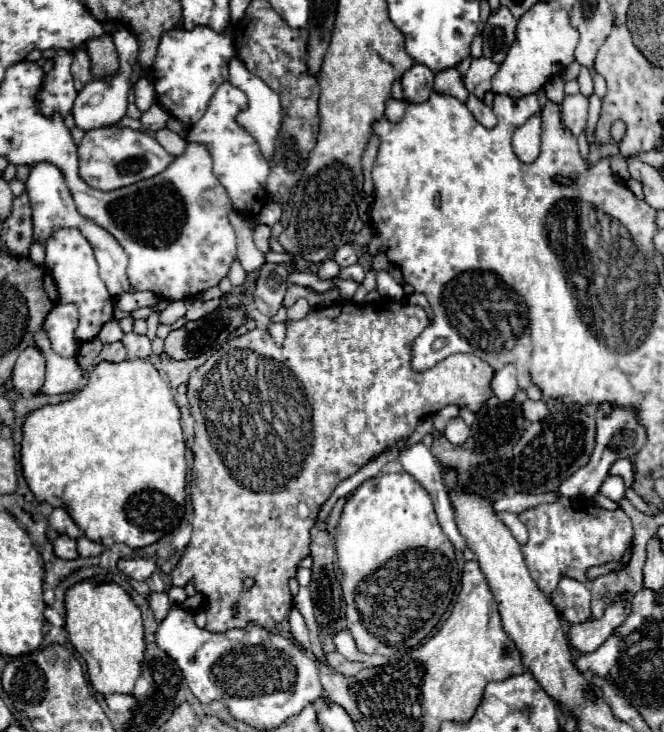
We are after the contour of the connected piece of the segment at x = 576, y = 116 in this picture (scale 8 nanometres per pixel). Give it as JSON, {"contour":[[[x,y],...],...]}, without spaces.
{"contour":[[[582,94],[566,96],[560,108],[562,108],[560,114],[562,114],[564,128],[568,128],[574,136],[580,136],[588,120],[588,98],[584,98]]]}

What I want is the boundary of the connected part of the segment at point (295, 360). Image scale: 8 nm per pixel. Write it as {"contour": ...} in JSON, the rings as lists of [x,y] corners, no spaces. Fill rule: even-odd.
{"contour":[[[376,300],[366,304],[354,304],[354,302],[336,302],[332,306],[310,310],[302,320],[288,320],[286,322],[286,338],[278,346],[268,330],[254,328],[246,332],[244,336],[238,336],[230,340],[226,346],[216,350],[200,368],[196,368],[188,382],[188,408],[194,416],[194,464],[192,464],[192,482],[190,482],[190,498],[194,508],[194,520],[192,520],[192,540],[186,546],[180,562],[172,570],[170,578],[172,584],[188,584],[194,582],[196,590],[206,598],[206,630],[210,632],[226,632],[232,628],[246,628],[248,624],[260,624],[260,628],[268,628],[270,632],[286,618],[286,614],[292,610],[292,594],[288,590],[288,580],[296,576],[298,564],[302,558],[310,554],[310,528],[318,520],[318,510],[328,500],[328,492],[334,492],[334,488],[344,480],[350,478],[354,472],[358,472],[370,458],[378,456],[382,450],[390,448],[400,438],[406,438],[414,432],[416,424],[424,420],[430,414],[436,414],[448,404],[456,406],[468,406],[472,412],[478,412],[482,404],[492,396],[492,376],[494,368],[472,354],[454,354],[444,360],[440,360],[434,368],[426,372],[414,372],[410,368],[410,348],[414,338],[428,326],[426,312],[410,302],[394,302],[394,300]],[[252,578],[254,586],[250,590],[244,590],[244,580]]]}

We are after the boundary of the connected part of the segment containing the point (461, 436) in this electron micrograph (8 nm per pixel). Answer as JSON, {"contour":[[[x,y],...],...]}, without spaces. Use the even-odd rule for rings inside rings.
{"contour":[[[460,416],[452,418],[444,430],[444,436],[452,442],[452,444],[464,444],[466,438],[470,436],[470,428],[464,424],[464,420]]]}

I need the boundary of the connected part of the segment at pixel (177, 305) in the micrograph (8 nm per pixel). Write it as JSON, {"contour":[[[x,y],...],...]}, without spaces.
{"contour":[[[180,300],[180,302],[172,302],[162,314],[160,314],[160,322],[162,324],[172,324],[176,322],[178,318],[182,318],[186,312],[186,304]]]}

